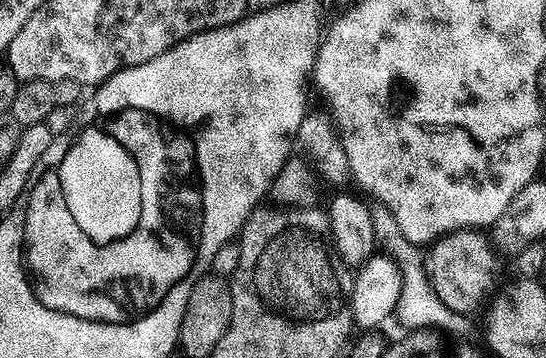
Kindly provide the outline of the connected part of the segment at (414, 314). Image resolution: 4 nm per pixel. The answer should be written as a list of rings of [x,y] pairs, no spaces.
[[[375,203],[371,205],[371,214],[373,215],[373,227],[375,231],[375,240],[380,246],[383,245],[388,254],[394,257],[395,262],[399,264],[399,270],[403,276],[401,283],[401,295],[395,308],[397,317],[400,317],[409,327],[428,327],[430,330],[439,330],[437,327],[444,329],[447,333],[456,333],[457,336],[463,337],[471,329],[472,318],[464,313],[449,311],[441,299],[437,299],[437,291],[427,278],[427,266],[425,264],[425,253],[420,246],[414,245],[405,235],[401,235],[401,227],[397,227],[397,219],[389,207]]]

